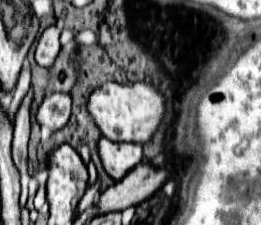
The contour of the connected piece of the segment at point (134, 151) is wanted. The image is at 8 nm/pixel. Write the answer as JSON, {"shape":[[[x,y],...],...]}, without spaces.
{"shape":[[[107,138],[99,140],[99,156],[103,162],[105,172],[113,180],[121,180],[129,170],[133,170],[143,160],[141,144],[127,144],[127,142],[111,142]]]}

